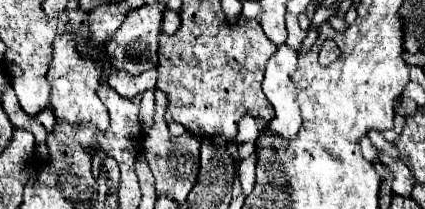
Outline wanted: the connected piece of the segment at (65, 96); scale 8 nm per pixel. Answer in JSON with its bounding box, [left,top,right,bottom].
[46,33,108,131]

